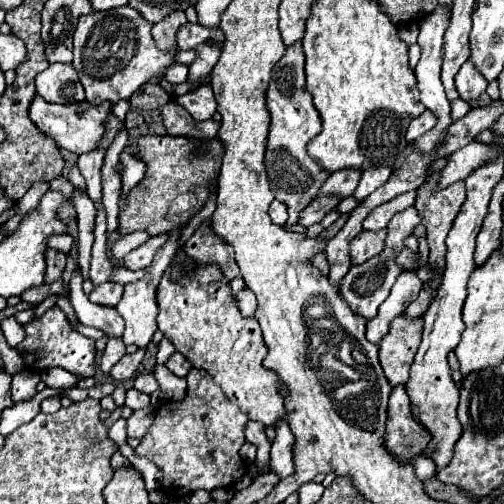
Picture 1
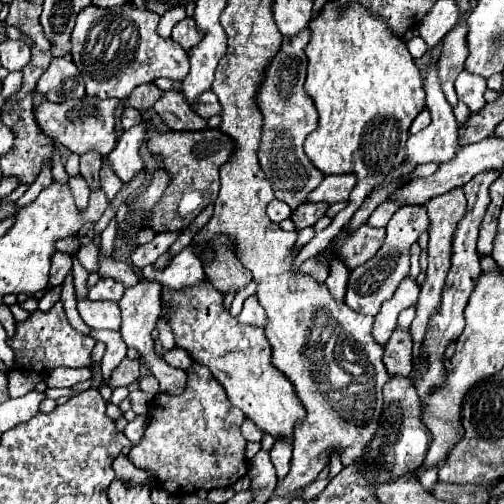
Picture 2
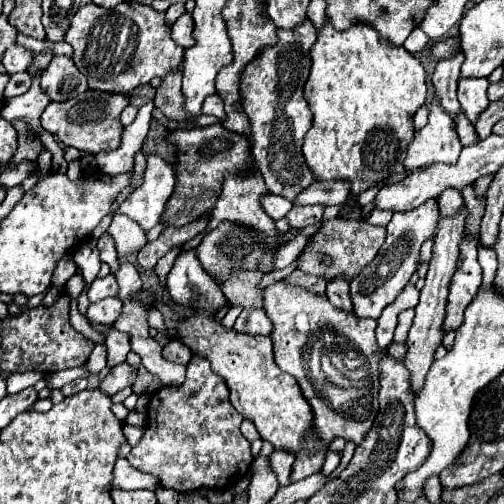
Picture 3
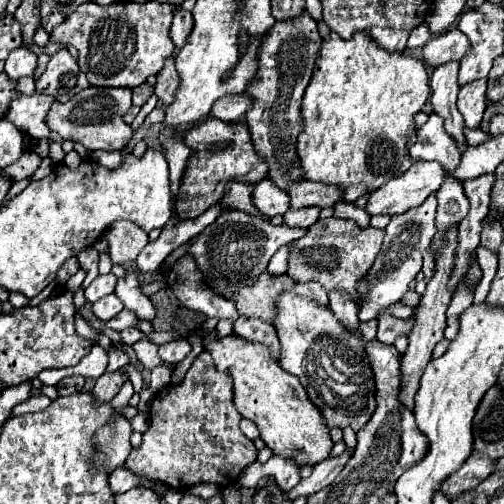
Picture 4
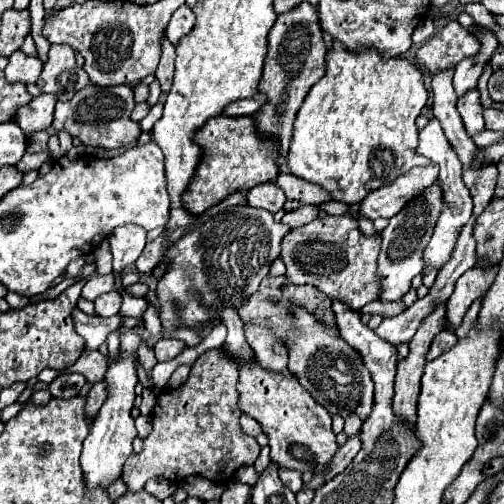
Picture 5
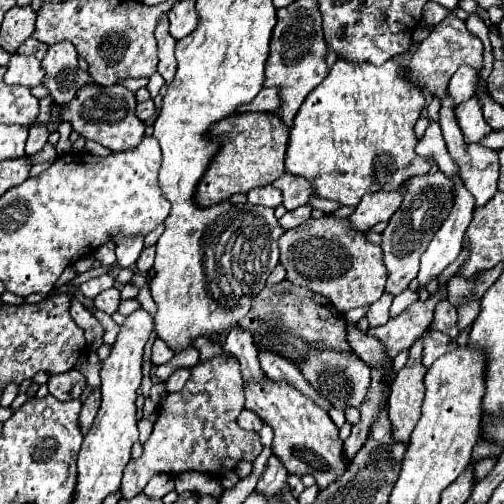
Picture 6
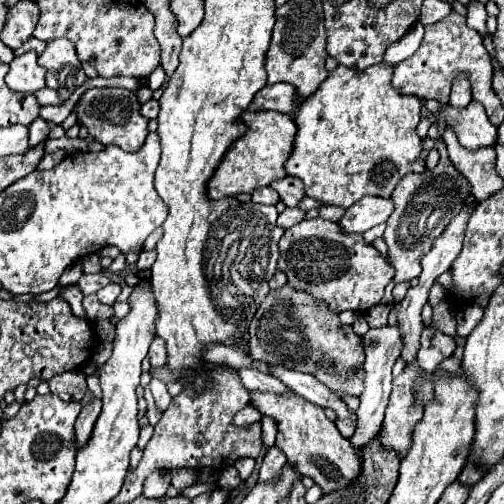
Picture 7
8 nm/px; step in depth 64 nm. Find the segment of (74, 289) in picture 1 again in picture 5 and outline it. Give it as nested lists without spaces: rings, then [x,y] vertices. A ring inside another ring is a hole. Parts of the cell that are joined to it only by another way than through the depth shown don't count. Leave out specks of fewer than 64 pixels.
[[[116,290],[106,292],[104,296],[100,296],[100,298],[94,300],[96,314],[98,314],[98,316],[104,316],[104,318],[118,314],[120,304],[122,304],[122,296],[120,296],[120,292],[116,292]]]

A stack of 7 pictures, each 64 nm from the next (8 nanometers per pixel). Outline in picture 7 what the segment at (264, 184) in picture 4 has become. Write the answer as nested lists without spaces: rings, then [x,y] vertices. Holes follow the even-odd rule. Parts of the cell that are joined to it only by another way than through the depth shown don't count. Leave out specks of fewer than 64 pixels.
[[[258,188],[252,192],[252,202],[258,202],[258,204],[276,204],[280,198],[278,198],[278,192],[272,190],[272,188]]]

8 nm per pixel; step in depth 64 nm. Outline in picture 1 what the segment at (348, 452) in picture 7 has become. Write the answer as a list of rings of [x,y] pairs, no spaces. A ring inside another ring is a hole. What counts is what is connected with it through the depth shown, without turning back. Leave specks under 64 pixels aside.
[[[170,266],[164,272],[156,294],[160,306],[158,328],[162,334],[174,342],[176,350],[184,354],[192,366],[204,368],[250,420],[264,428],[274,428],[280,420],[288,422],[280,378],[276,378],[276,372],[268,372],[262,364],[268,348],[260,336],[260,324],[240,316],[230,294],[230,286],[222,280],[220,270],[216,266],[198,266],[196,274],[190,274],[180,282],[170,282],[168,272]]]

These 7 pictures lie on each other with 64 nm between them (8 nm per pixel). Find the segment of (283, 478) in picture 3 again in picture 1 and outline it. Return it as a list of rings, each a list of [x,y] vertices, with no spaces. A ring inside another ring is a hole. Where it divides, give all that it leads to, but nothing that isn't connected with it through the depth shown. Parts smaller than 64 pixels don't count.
[[[278,424],[276,426],[276,440],[272,442],[272,472],[276,472],[276,476],[286,478],[294,472],[294,462],[292,462],[292,446],[294,446],[294,436],[292,430],[288,428],[288,424]]]

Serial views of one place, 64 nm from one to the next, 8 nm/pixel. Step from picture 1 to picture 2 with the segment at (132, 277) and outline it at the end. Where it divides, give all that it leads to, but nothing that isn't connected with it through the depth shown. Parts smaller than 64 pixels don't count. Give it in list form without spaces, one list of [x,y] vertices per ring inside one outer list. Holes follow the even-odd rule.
[[[186,246],[178,256],[174,256],[170,266],[164,268],[162,272],[157,271],[153,265],[144,267],[141,272],[144,279],[156,280],[162,286],[176,292],[206,282],[202,260],[196,258],[192,246]]]

